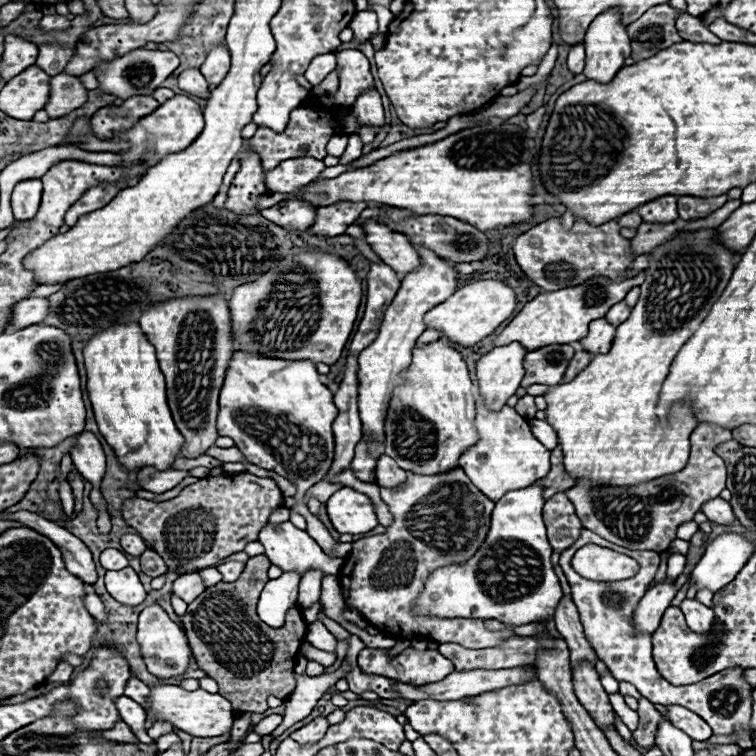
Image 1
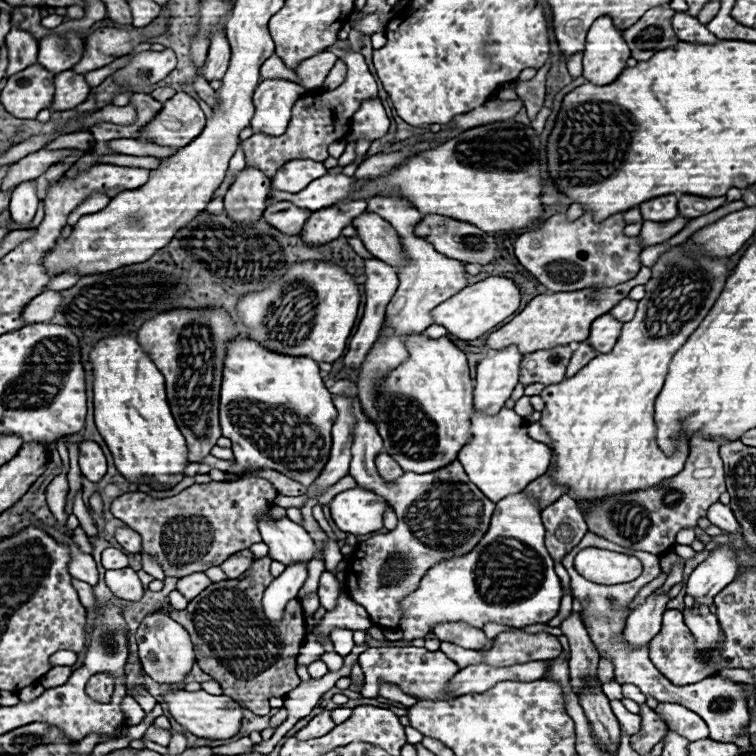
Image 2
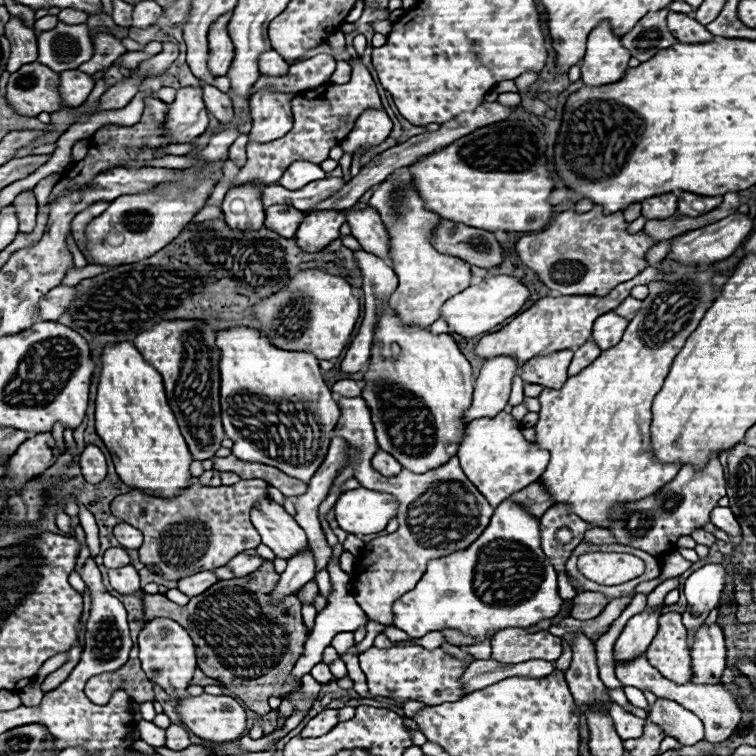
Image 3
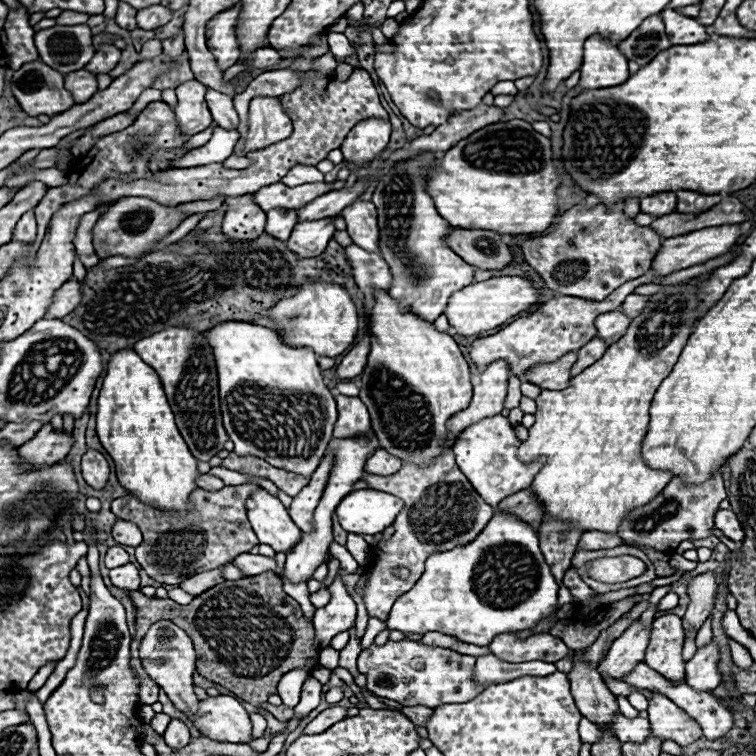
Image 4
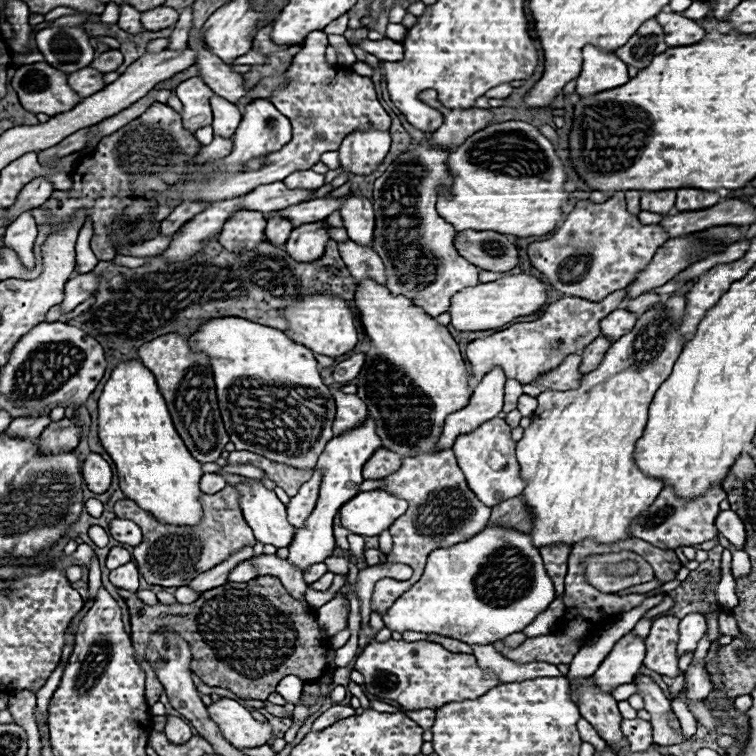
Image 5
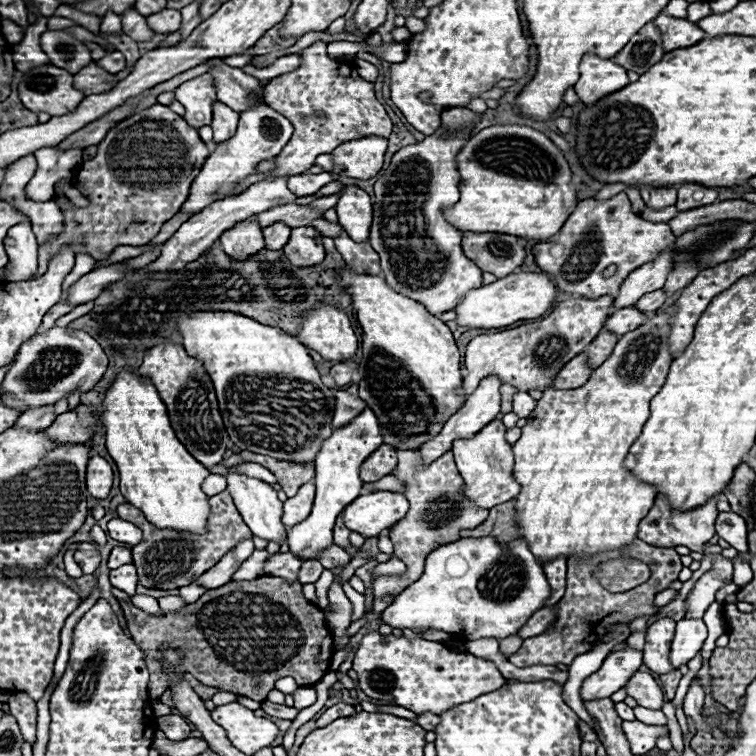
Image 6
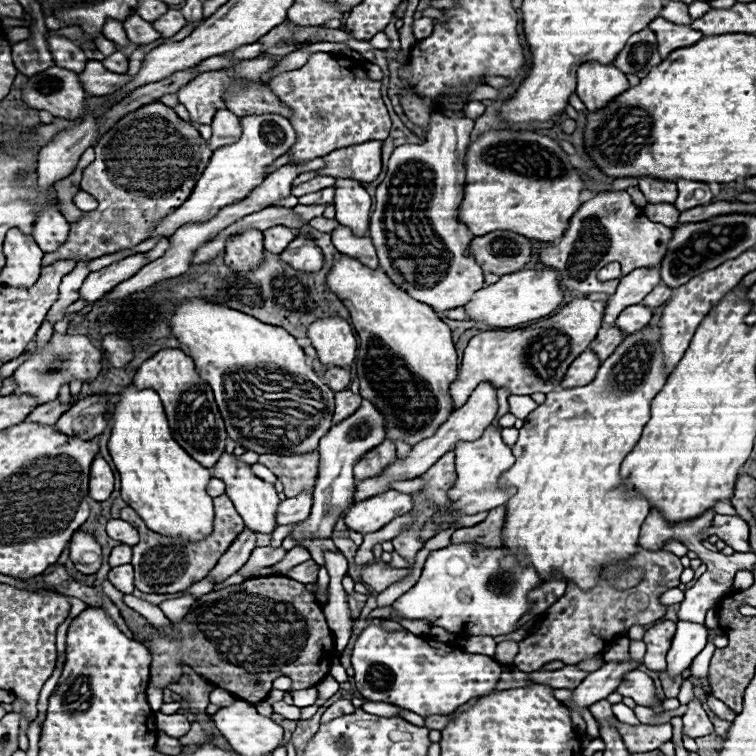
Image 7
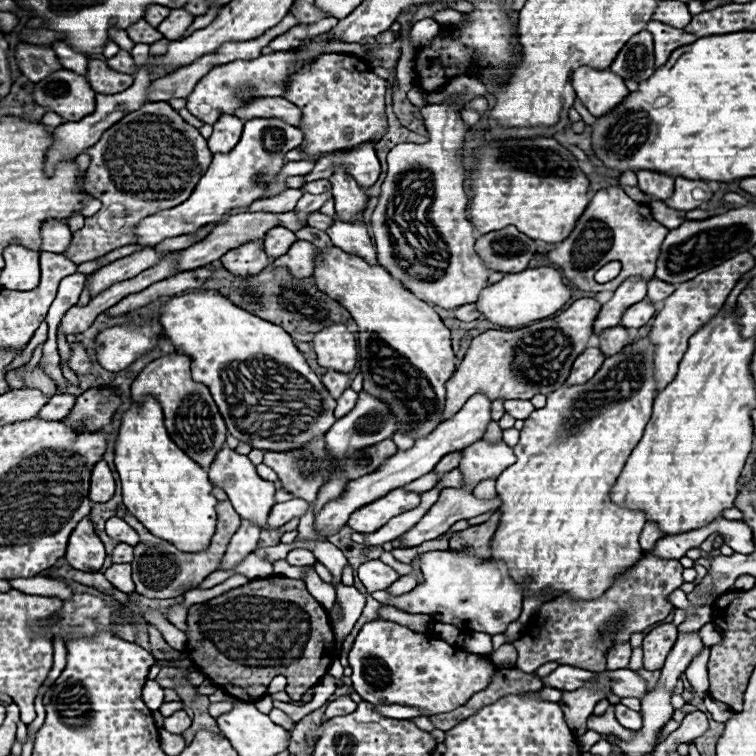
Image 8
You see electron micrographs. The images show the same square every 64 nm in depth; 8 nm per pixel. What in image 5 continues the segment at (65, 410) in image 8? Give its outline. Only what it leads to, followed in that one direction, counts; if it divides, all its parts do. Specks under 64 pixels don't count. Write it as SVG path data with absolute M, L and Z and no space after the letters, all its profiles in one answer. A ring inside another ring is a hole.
M40 414L40 416L22 416L22 418L14 418L10 428L6 430L6 434L14 434L14 436L22 436L22 438L38 438L38 434L42 434L42 430L50 424L50 416L48 414Z

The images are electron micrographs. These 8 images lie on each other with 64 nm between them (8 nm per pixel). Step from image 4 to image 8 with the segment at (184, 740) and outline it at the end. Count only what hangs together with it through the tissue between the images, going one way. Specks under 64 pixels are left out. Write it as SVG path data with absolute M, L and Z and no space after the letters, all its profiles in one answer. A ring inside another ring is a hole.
M178 710L172 716L164 718L164 730L172 732L172 734L182 734L186 728L190 728L190 718L184 710Z

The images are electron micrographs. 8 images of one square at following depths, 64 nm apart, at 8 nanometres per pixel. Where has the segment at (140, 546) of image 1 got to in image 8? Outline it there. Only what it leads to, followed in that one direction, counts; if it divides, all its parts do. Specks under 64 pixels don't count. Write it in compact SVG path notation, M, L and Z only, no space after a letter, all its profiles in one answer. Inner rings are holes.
M112 516L106 522L106 534L118 542L130 542L130 546L138 544L138 534L134 532L134 528L130 528L122 518Z

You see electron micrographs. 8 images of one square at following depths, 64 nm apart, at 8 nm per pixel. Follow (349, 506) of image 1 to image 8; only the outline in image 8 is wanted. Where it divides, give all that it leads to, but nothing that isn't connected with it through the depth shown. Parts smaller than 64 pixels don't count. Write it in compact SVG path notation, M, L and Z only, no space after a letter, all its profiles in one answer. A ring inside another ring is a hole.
M398 488L390 494L386 494L384 498L380 498L378 502L372 502L370 506L364 506L362 510L356 510L350 516L348 526L356 532L372 534L378 528L382 528L390 518L394 518L402 512L414 510L416 506L420 506L420 494Z

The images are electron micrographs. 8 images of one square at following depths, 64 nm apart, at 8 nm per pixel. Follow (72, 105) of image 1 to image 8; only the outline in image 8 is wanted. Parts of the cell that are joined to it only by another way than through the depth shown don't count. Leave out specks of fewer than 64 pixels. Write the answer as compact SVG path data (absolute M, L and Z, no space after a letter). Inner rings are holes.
M90 60L86 78L88 78L90 86L94 88L94 92L98 92L98 94L116 94L116 92L122 92L134 80L130 74L122 74L122 72L112 70L106 64L106 60Z

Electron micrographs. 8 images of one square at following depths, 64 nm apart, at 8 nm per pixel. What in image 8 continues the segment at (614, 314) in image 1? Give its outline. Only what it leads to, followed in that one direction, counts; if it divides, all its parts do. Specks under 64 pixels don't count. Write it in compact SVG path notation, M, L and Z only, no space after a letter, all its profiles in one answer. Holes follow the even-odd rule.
M650 280L648 282L648 298L650 298L650 302L662 302L664 298L668 298L672 292L674 292L674 288L676 286L670 286L668 282L662 282L662 280Z

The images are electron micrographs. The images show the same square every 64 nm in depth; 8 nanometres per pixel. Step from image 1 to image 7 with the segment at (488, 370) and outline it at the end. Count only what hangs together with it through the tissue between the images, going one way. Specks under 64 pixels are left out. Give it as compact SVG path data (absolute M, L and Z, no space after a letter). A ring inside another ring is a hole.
M482 384L474 390L474 394L468 398L468 402L454 410L450 414L450 418L436 430L434 436L418 442L410 454L406 458L396 458L382 474L374 476L374 478L366 478L366 480L356 480L356 490L354 490L354 498L352 498L352 504L356 502L362 502L366 498L372 498L372 496L378 496L378 494L384 494L386 490L390 490L390 484L394 482L400 482L400 480L412 480L412 478L418 478L422 476L434 462L438 462L438 458L442 458L442 454L446 452L452 452L456 448L456 442L470 442L470 440L478 440L484 430L492 424L494 416L496 416L496 410L498 410L498 404L496 404L496 390L490 386L490 384Z

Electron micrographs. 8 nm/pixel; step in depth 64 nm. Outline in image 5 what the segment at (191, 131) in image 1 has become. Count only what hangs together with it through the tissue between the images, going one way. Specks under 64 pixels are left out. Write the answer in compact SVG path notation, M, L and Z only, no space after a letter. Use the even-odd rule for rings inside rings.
M200 76L182 82L174 90L174 94L184 104L182 122L188 130L196 132L198 128L204 128L210 124L210 98L214 92L202 82Z

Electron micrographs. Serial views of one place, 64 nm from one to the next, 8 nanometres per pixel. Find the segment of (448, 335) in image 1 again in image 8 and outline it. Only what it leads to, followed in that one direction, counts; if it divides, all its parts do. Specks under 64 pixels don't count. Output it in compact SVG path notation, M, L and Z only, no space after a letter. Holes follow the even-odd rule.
M552 266L526 268L518 274L506 274L500 282L482 290L478 298L478 310L482 316L500 326L520 326L534 320L544 320L554 316L570 300L570 288L564 284L562 274Z

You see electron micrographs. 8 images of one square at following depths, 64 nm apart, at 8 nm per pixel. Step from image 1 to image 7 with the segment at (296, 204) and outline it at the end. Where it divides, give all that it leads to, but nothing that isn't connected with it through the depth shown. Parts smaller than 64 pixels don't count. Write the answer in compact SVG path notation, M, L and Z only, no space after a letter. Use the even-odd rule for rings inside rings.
M272 226L264 232L264 248L272 254L282 254L286 246L296 238L296 230L290 230L286 226Z

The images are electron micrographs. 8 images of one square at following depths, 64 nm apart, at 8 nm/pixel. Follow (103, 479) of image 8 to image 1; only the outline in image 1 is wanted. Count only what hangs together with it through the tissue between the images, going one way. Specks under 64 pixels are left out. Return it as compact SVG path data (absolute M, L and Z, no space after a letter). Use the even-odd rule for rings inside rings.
M86 430L80 432L76 438L78 438L76 444L70 448L74 466L88 482L92 482L94 486L100 486L102 476L106 472L106 458L104 458L102 444L92 432L86 432Z

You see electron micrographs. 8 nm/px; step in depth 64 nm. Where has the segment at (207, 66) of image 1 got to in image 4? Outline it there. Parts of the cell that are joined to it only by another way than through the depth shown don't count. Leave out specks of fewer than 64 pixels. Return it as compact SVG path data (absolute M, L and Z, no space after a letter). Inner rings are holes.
M234 4L230 10L218 12L206 24L206 38L212 54L218 58L218 66L222 70L236 64L242 50L236 36L236 26L240 22L240 4Z

